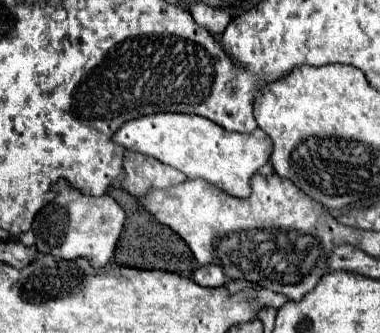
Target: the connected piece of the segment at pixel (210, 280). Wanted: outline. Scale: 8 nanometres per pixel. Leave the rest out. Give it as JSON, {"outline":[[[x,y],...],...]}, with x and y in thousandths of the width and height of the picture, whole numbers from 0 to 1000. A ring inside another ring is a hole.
{"outline":[[[542,796],[542,802],[521,802],[521,814],[505,826],[505,838],[532,862],[584,862],[595,832],[579,802]]]}

